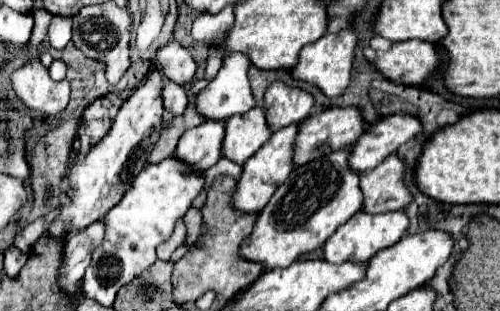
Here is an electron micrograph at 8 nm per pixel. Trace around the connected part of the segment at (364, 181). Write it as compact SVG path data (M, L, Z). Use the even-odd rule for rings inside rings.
M394 153L374 169L360 173L360 189L364 195L362 211L378 215L386 211L404 209L412 201L412 195L404 187L402 177L404 163Z

